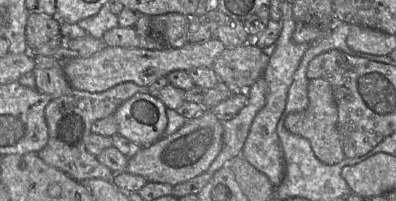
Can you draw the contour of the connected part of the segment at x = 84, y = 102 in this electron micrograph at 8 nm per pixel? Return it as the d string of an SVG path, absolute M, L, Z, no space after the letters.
M123 82L99 93L70 87L65 95L52 99L45 108L48 142L37 155L46 164L61 170L75 181L84 182L92 178L112 181L114 173L86 150L85 142L95 121L112 116L123 102L142 90L133 82Z

